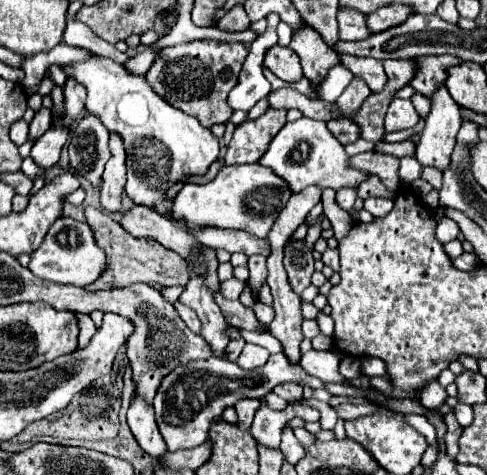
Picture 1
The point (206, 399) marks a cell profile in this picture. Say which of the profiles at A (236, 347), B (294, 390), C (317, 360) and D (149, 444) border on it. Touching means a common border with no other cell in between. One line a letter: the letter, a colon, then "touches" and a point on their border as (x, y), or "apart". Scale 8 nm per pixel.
A: touches (228, 359)
B: touches (288, 382)
C: touches (311, 375)
D: touches (158, 427)

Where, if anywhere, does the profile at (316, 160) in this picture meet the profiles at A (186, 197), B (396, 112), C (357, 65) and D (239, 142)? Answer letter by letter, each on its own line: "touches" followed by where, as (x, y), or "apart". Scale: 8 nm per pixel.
A: touches (277, 175)
B: apart
C: apart
D: touches (270, 142)

